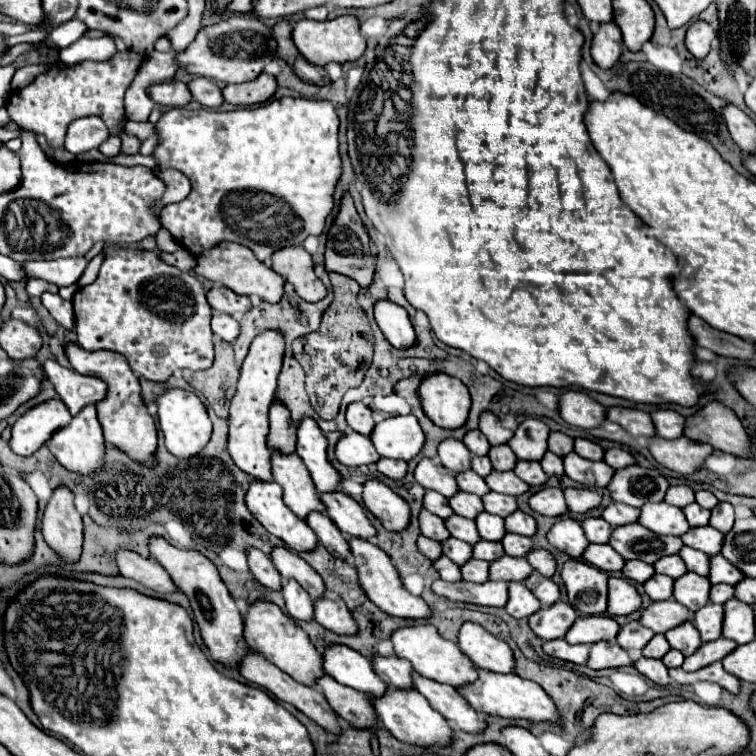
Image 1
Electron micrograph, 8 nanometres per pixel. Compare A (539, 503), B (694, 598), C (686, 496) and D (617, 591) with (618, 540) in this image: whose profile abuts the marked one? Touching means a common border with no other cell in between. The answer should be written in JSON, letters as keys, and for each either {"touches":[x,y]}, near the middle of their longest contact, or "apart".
{"A":"apart","B":"apart","C":"apart","D":"apart"}

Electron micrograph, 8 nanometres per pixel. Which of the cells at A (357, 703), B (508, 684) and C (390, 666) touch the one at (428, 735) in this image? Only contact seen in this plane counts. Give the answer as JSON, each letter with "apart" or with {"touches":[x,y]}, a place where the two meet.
{"A":{"touches":[375,713]},"B":"apart","C":{"touches":[400,689]}}

